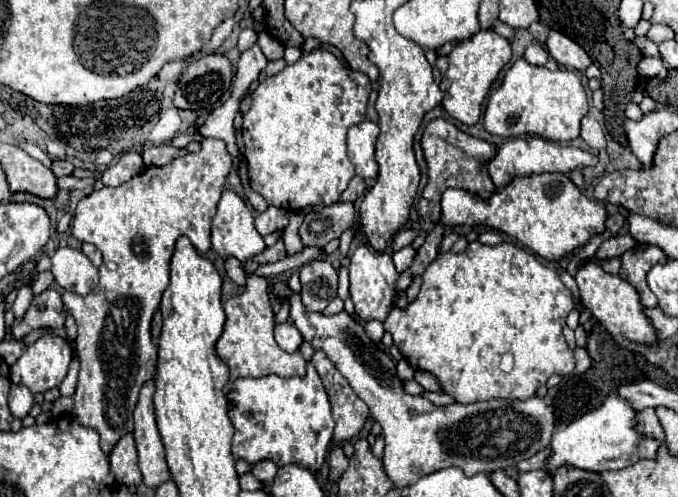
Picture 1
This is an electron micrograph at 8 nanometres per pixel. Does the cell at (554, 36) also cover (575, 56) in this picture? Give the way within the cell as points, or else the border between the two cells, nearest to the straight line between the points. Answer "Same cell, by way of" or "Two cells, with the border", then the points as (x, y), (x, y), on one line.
Same cell, by way of (563, 58)

